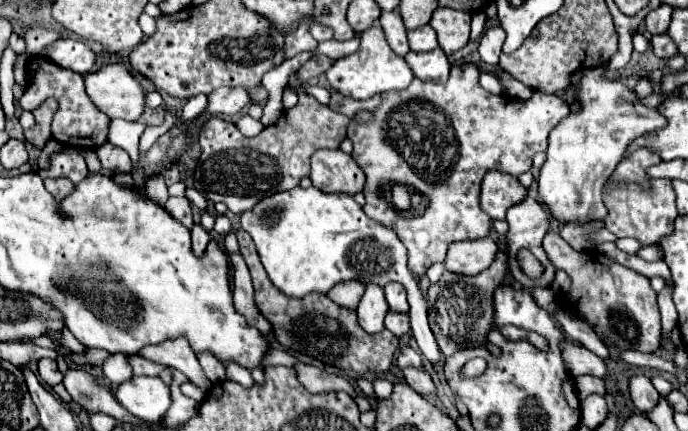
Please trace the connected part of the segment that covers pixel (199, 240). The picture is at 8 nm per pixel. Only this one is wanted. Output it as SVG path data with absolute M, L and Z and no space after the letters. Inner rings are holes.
M196 224L196 226L192 228L192 252L194 252L198 258L204 256L208 242L210 242L208 232L206 232L200 224Z

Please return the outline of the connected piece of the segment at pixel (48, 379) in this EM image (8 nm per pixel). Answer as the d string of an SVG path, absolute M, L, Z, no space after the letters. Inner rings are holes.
M44 358L38 362L38 372L40 372L40 378L48 384L48 386L54 386L54 384L60 384L62 382L62 372L58 370L58 364L56 360L50 360L50 358Z

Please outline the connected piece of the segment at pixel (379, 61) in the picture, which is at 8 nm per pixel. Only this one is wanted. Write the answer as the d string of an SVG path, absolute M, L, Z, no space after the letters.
M372 26L370 30L364 30L358 52L336 60L328 70L328 82L332 84L332 88L354 100L366 100L374 94L406 88L412 82L412 78L414 78L414 74L412 74L410 66L406 64L406 60L402 56L398 56L388 46L380 26Z

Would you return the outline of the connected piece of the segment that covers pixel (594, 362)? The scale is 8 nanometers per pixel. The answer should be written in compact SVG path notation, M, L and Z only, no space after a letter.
M566 338L560 342L560 352L562 352L564 368L572 378L578 378L582 374L590 374L590 376L598 376L598 378L606 376L606 364L602 362L602 358L598 358L584 346L574 344Z

